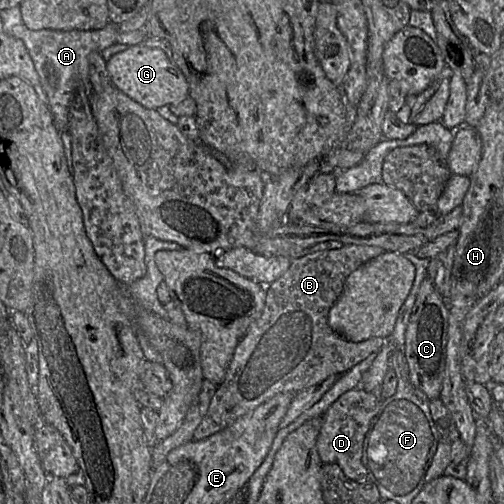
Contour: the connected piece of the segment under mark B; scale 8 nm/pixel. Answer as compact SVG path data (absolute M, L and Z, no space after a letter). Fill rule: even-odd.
M345 244L338 249L303 255L292 260L288 270L279 279L265 285L267 291L262 313L251 323L235 348L225 378L217 385L207 411L194 431L193 440L202 440L224 430L241 416L280 393L297 393L322 383L333 374L345 373L371 354L379 352L387 343L387 338L374 337L361 342L348 341L329 326L328 314L343 292L348 276L384 252L385 250L379 246Z

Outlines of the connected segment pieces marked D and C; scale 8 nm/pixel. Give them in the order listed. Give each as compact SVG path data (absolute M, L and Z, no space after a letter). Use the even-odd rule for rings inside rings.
M361 388L342 394L323 414L316 441L322 464L337 464L351 480L369 483L369 475L363 464L363 445L371 420L377 414L381 398Z
M425 278L420 286L405 336L405 357L410 381L429 400L439 399L448 363L449 302Z

